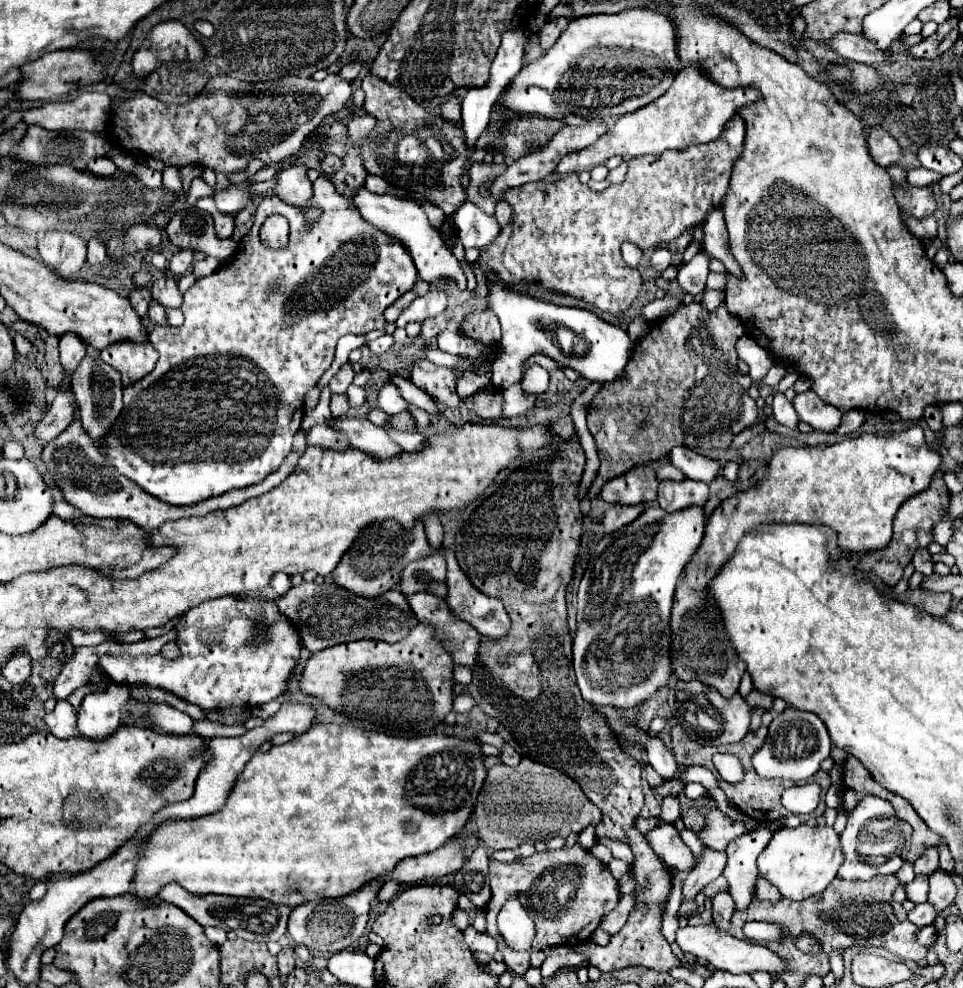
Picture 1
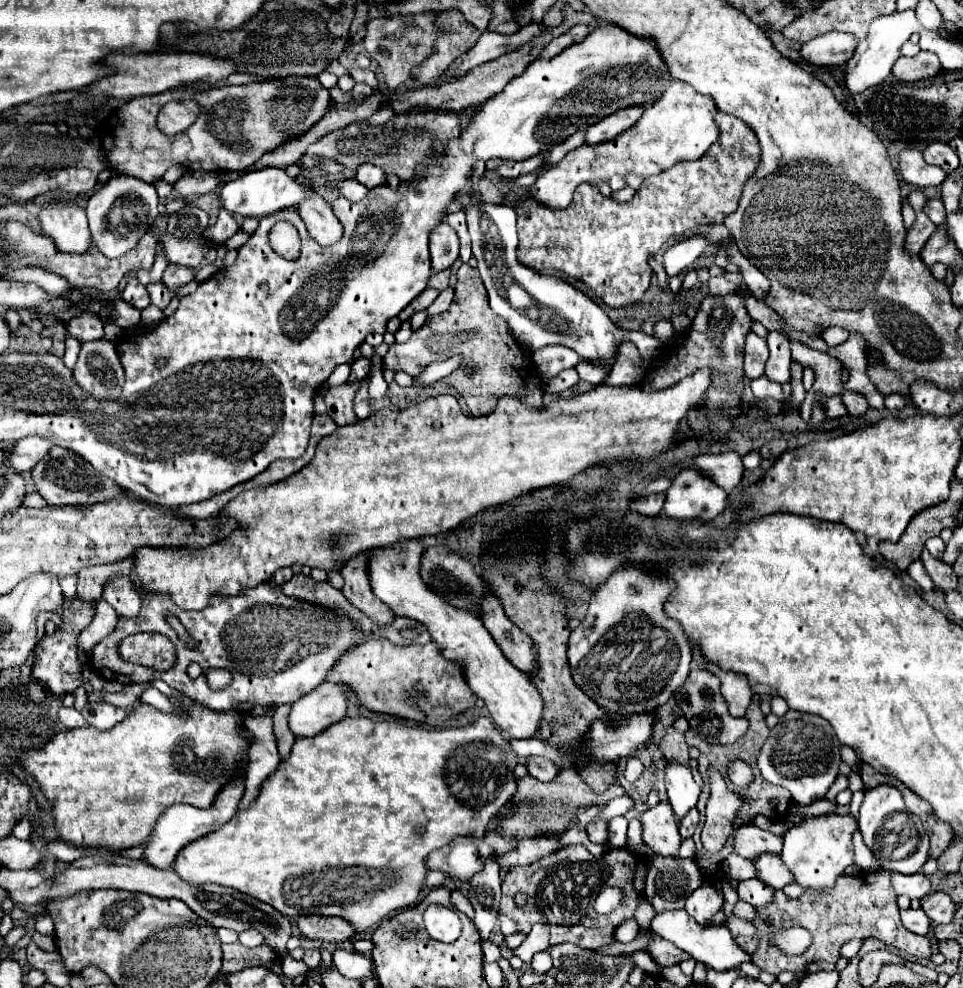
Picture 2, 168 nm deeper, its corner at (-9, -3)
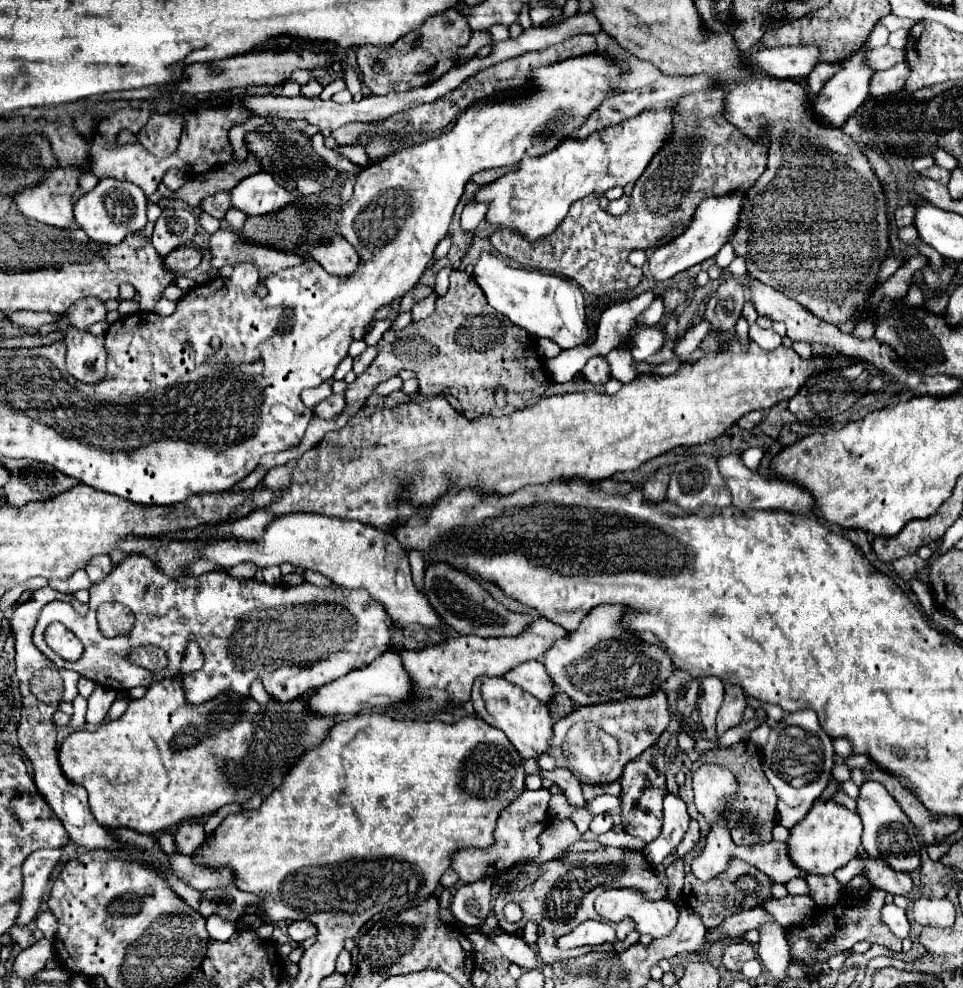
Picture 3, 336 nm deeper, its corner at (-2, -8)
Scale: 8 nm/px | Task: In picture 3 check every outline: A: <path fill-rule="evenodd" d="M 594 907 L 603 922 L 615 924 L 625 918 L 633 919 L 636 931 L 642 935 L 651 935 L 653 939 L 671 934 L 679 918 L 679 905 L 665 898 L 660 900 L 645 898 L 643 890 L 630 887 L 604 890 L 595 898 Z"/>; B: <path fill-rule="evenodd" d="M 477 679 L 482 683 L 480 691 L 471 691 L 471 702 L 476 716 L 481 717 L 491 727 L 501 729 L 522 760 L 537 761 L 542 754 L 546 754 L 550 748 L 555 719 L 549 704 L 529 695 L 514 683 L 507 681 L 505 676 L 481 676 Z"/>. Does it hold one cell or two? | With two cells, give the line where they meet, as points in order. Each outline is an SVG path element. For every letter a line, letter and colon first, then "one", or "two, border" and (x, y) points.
A: one
B: one

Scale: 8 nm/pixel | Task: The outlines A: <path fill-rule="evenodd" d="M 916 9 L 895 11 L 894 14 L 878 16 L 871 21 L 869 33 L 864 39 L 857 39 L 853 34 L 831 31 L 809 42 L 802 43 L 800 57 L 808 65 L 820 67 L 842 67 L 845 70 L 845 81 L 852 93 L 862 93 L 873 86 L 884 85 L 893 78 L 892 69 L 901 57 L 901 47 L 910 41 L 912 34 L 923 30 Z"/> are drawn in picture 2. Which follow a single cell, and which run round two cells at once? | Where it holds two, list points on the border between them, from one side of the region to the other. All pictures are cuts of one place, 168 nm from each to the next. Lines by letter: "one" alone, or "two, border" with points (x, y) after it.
A: two, border (860, 39), (855, 46), (854, 52), (843, 64), (843, 67)

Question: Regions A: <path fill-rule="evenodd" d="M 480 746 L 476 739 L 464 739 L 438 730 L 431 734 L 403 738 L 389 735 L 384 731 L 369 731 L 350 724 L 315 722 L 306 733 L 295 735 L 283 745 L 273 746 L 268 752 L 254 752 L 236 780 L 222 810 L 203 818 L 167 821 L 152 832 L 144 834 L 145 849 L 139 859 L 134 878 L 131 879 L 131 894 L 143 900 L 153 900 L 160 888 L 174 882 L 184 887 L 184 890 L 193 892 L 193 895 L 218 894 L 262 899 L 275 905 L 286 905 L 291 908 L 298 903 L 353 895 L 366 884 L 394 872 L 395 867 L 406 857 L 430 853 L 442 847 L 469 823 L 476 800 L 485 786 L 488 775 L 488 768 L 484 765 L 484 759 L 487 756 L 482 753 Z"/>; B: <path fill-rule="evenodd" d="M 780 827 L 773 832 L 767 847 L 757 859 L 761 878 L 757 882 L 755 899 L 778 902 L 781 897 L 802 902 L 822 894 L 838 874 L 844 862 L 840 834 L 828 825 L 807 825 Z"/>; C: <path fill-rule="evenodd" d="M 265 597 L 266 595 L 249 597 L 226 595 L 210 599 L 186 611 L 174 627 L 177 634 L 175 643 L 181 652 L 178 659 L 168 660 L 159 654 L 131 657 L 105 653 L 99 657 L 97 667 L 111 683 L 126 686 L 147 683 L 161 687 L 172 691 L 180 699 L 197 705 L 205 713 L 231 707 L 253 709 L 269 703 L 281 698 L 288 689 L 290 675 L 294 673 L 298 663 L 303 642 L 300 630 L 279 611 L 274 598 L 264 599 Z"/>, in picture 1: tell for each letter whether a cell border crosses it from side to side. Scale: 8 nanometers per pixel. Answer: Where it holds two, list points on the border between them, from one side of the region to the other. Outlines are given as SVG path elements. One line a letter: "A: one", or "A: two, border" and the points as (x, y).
A: one
B: two, border (761, 878), (769, 880), (782, 896)
C: one

